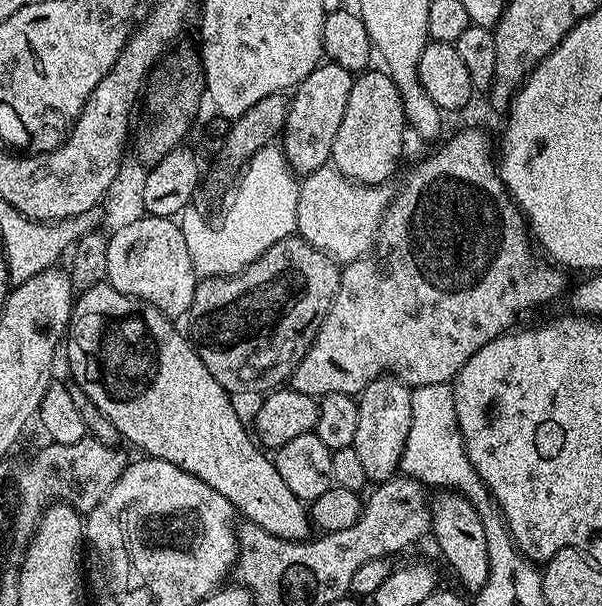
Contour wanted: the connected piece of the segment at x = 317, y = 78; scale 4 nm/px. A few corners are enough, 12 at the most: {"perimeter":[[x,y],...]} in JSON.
{"perimeter":[[321,63],[296,86],[282,134],[293,173],[331,162],[354,74]]}

